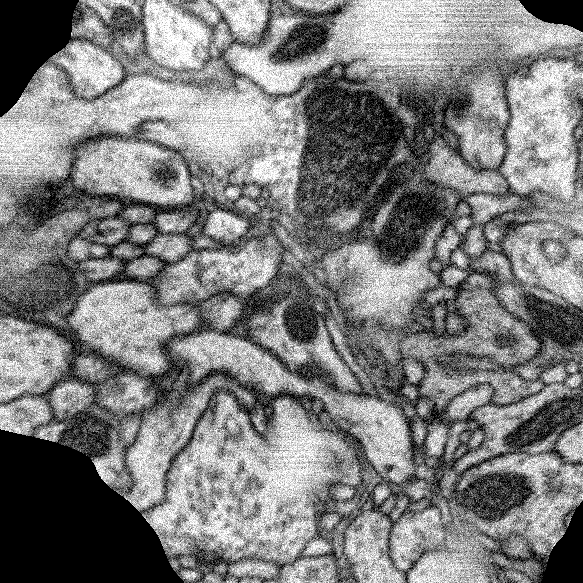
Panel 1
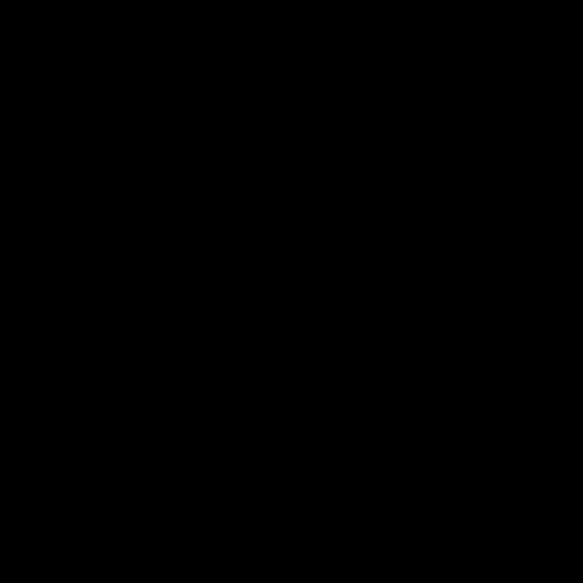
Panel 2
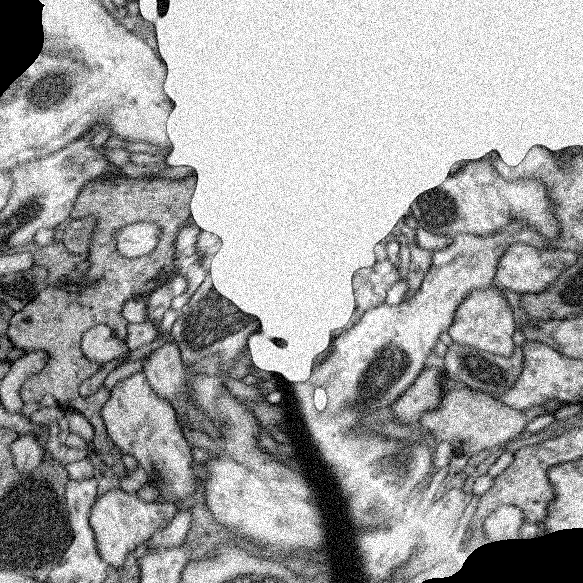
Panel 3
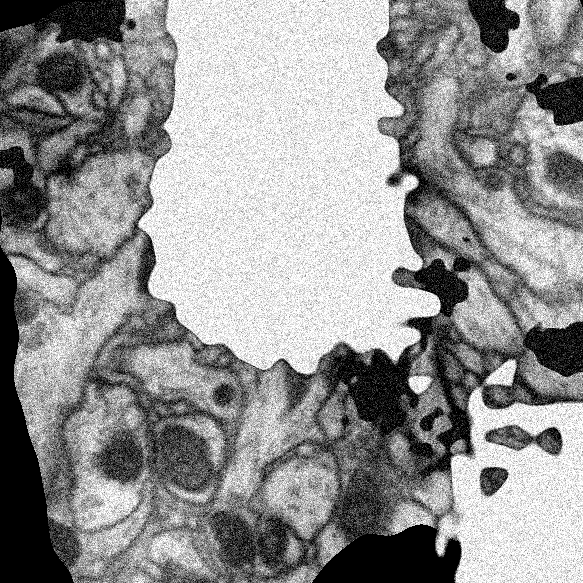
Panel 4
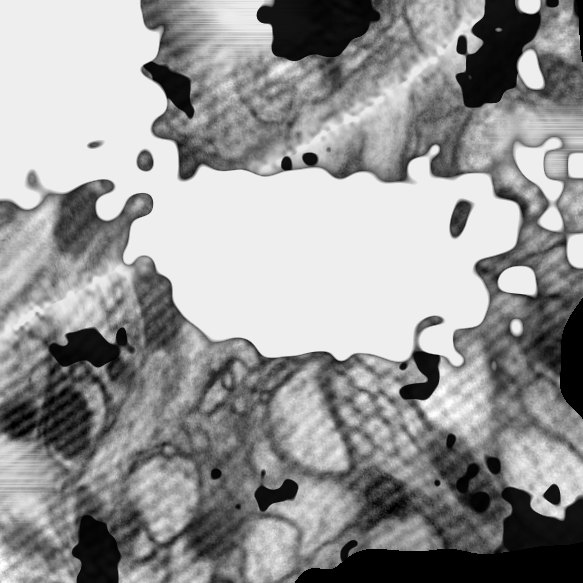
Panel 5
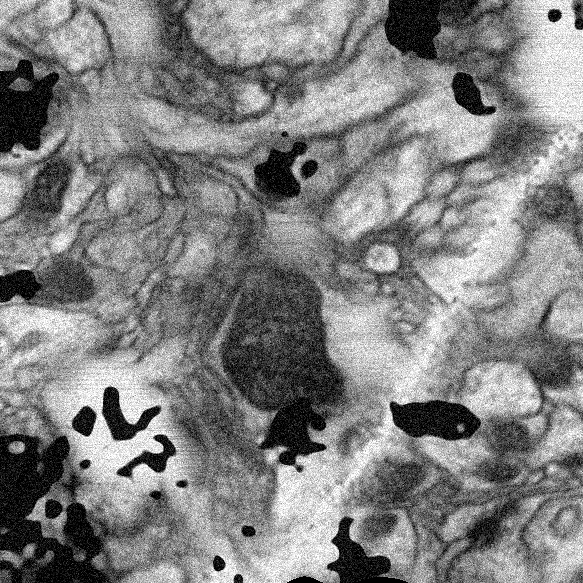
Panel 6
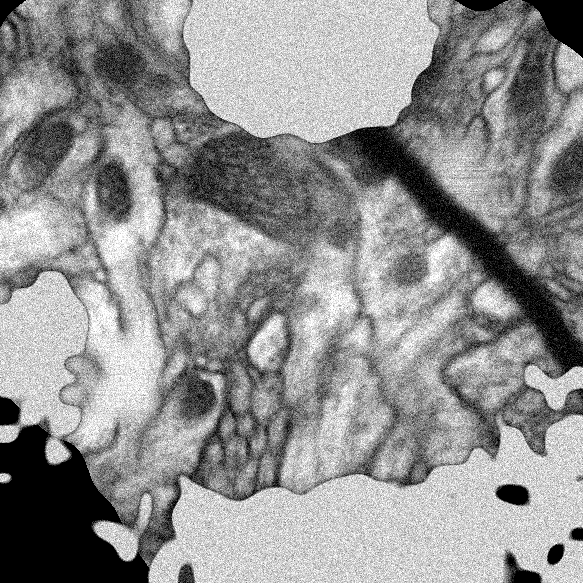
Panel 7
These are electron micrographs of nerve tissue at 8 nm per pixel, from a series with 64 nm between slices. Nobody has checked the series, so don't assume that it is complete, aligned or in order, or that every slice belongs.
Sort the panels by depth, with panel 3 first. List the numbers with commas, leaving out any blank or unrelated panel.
3, 7, 1, 6, 5, 4

